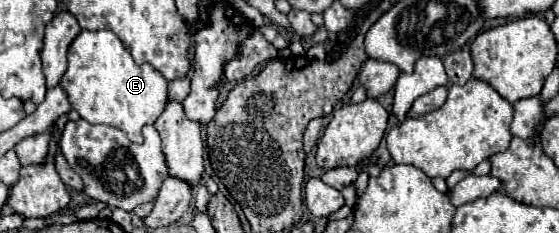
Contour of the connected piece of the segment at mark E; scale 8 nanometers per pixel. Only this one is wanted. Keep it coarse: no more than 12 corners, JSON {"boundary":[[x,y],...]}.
{"boundary":[[109,29],[81,31],[61,77],[73,109],[143,143],[169,81]]}

